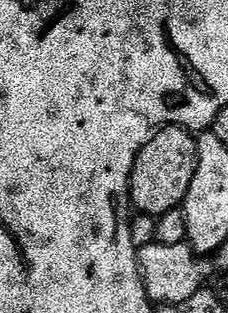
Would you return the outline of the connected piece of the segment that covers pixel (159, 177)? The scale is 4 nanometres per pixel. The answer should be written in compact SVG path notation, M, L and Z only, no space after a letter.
M161 127L152 135L150 141L137 153L135 164L131 170L131 205L138 214L160 216L170 211L182 208L183 198L189 193L189 185L193 181L193 173L197 173L197 139L192 132L188 131L186 127Z

